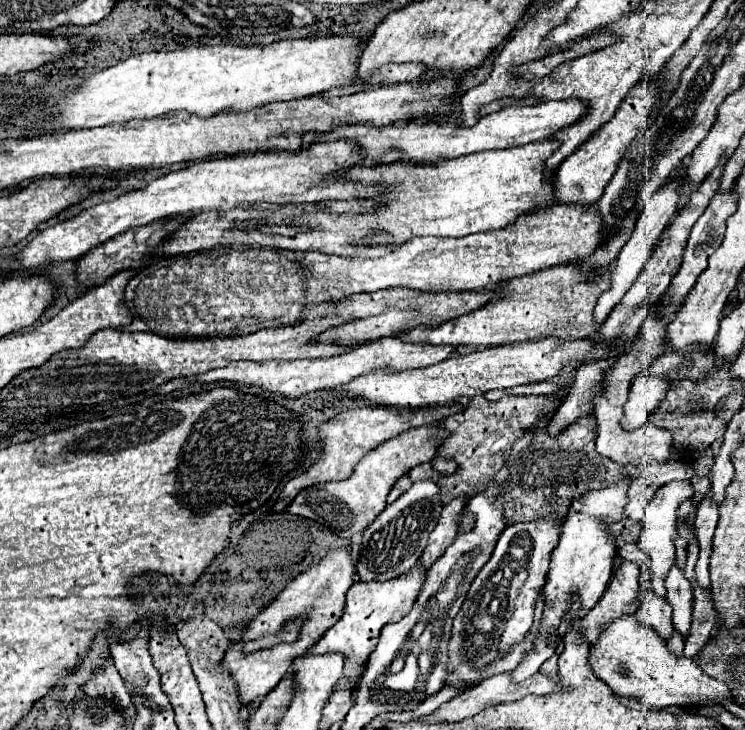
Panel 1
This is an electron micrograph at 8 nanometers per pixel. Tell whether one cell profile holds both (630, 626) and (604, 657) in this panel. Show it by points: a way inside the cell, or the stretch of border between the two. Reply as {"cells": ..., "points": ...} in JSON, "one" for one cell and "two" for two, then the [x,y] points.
{"cells":"one","points":[[629,643]]}

